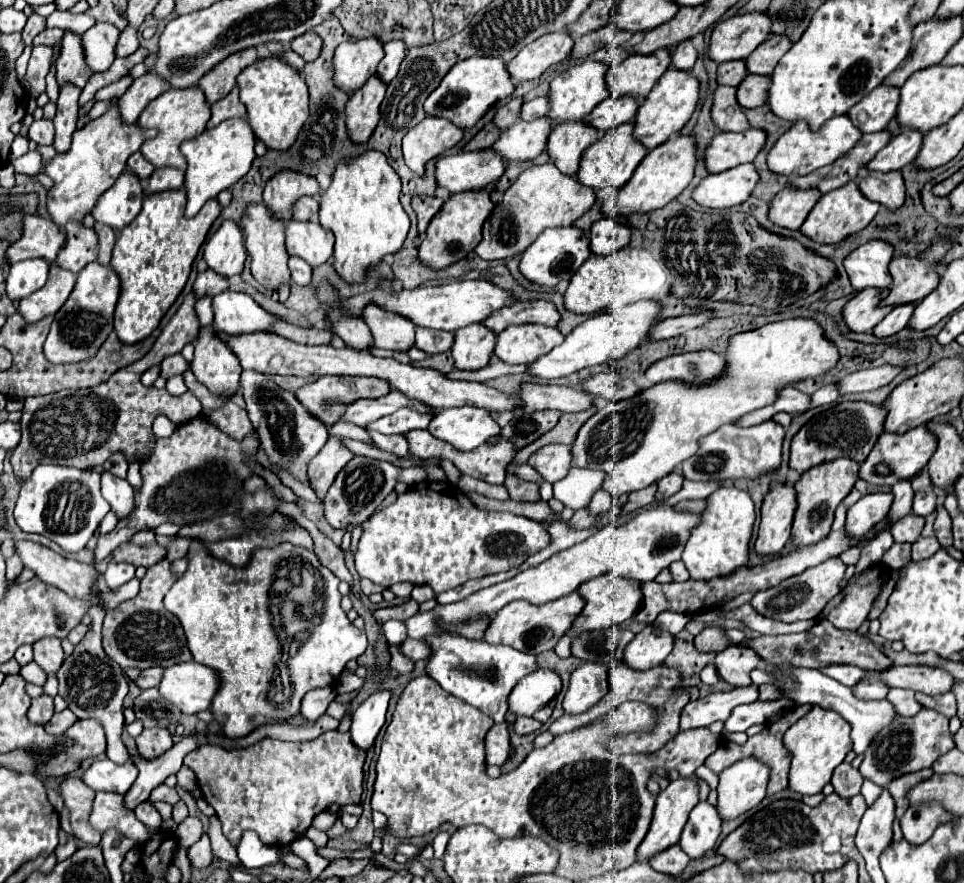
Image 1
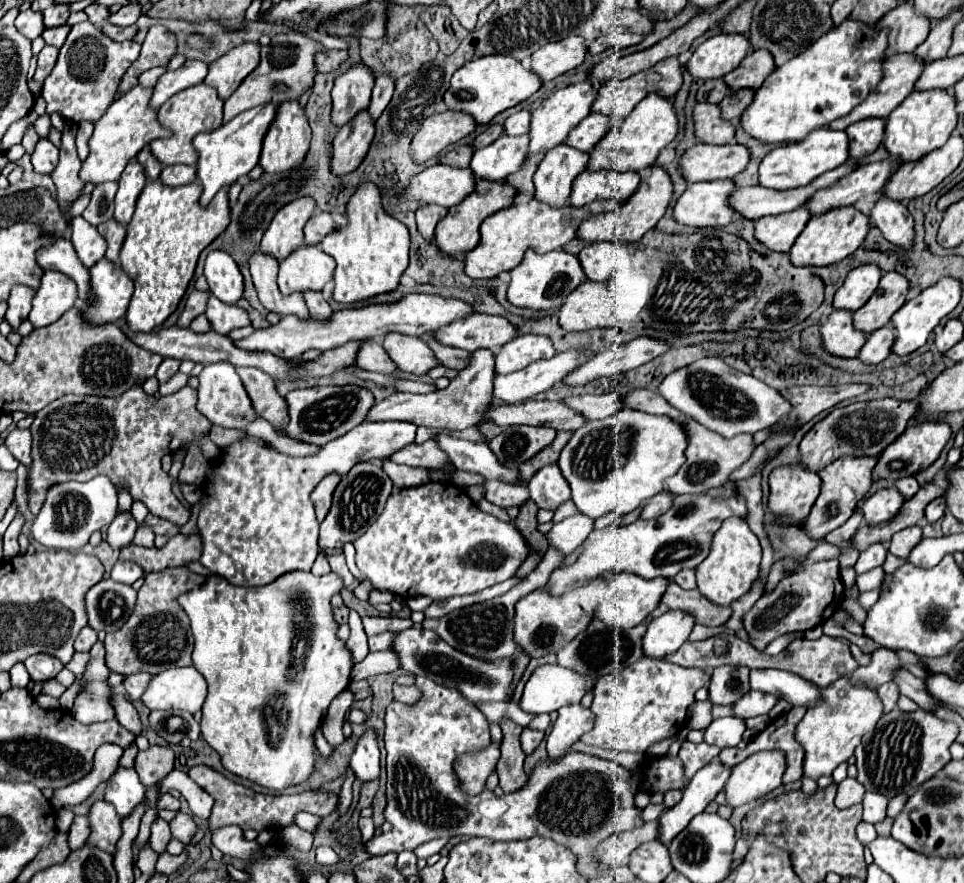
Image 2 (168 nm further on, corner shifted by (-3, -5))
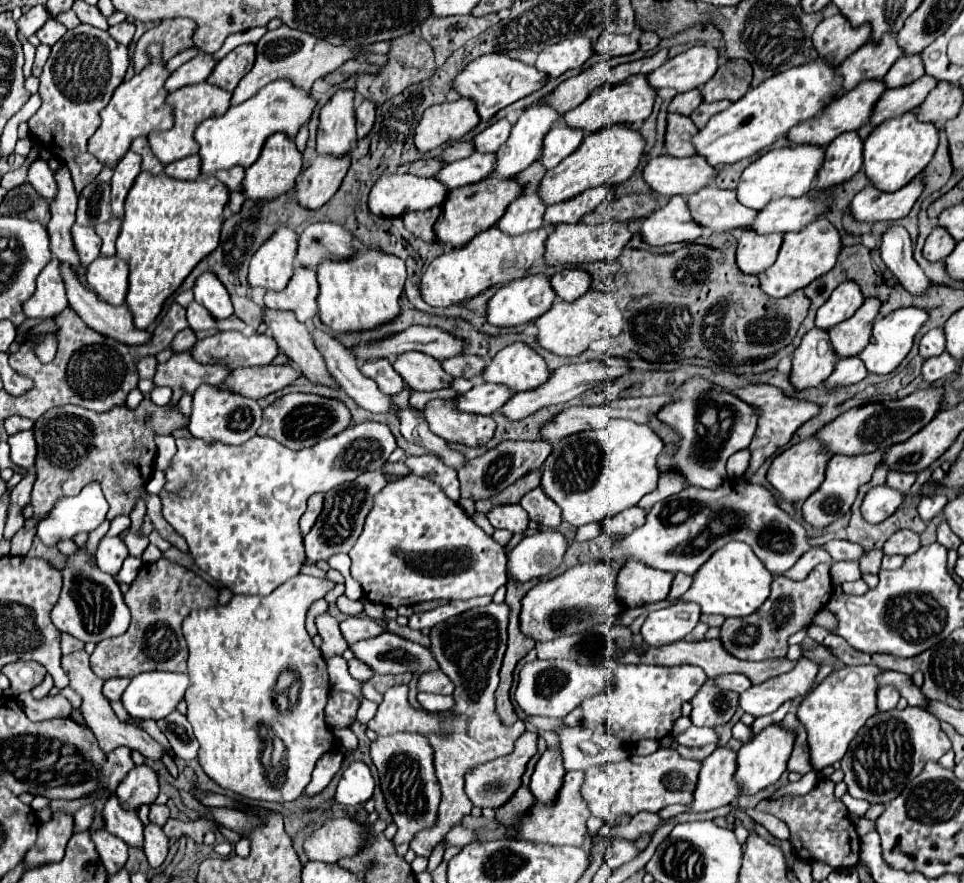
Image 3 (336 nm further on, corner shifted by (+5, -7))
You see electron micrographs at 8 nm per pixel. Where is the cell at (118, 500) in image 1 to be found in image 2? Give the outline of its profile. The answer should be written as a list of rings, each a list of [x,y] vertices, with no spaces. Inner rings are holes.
[[[118,511],[114,521],[108,527],[108,543],[114,549],[120,549],[120,547],[132,543],[136,529],[138,529],[138,523],[136,523],[134,515],[130,511],[126,511],[126,513]]]

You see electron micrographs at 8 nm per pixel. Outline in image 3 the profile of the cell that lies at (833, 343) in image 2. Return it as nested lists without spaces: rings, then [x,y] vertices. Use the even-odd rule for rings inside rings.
[[[812,329],[802,337],[802,343],[796,347],[792,357],[790,383],[796,391],[812,389],[822,385],[822,381],[832,373],[838,357],[830,349],[826,331]]]

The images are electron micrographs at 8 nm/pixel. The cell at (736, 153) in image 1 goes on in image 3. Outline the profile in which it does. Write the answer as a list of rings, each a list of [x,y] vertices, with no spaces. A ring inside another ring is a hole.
[[[652,157],[642,169],[644,183],[658,195],[690,195],[714,181],[716,169],[710,169],[702,157]]]

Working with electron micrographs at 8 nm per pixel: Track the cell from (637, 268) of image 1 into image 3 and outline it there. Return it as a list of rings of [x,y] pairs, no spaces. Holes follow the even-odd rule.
[[[588,291],[586,295],[582,295],[580,299],[576,299],[572,303],[554,301],[552,307],[542,317],[538,317],[534,323],[538,327],[536,337],[538,337],[538,343],[542,349],[546,349],[554,355],[560,355],[560,357],[576,357],[582,351],[586,351],[592,341],[620,335],[624,329],[624,315],[622,315],[614,295]]]

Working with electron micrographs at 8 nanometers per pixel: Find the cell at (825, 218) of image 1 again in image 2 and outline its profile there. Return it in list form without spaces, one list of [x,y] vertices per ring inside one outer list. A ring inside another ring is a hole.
[[[854,205],[830,209],[826,213],[814,215],[800,237],[796,239],[794,247],[790,249],[790,259],[794,265],[832,265],[842,261],[844,257],[852,255],[870,231],[870,217],[858,211]]]

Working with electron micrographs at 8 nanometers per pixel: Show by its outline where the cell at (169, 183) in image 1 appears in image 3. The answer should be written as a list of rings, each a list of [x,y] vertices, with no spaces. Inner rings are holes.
[[[190,155],[190,157],[178,159],[174,163],[168,163],[164,167],[164,173],[174,179],[196,179],[200,175],[200,157]]]

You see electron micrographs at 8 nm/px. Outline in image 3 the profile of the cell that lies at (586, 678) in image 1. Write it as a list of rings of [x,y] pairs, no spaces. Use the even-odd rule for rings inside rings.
[[[546,749],[546,753],[540,757],[532,781],[530,791],[534,799],[542,805],[552,805],[558,797],[558,791],[562,787],[564,779],[564,765],[562,765],[562,753],[554,749]]]

